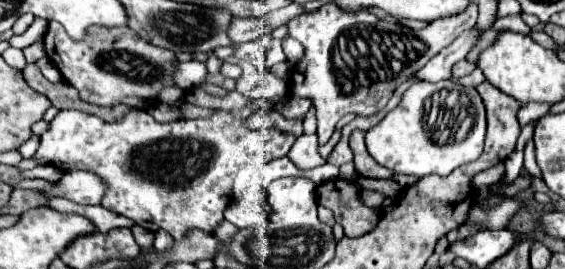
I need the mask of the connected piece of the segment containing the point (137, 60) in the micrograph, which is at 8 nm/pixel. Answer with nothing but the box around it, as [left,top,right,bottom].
[43,22,179,106]

